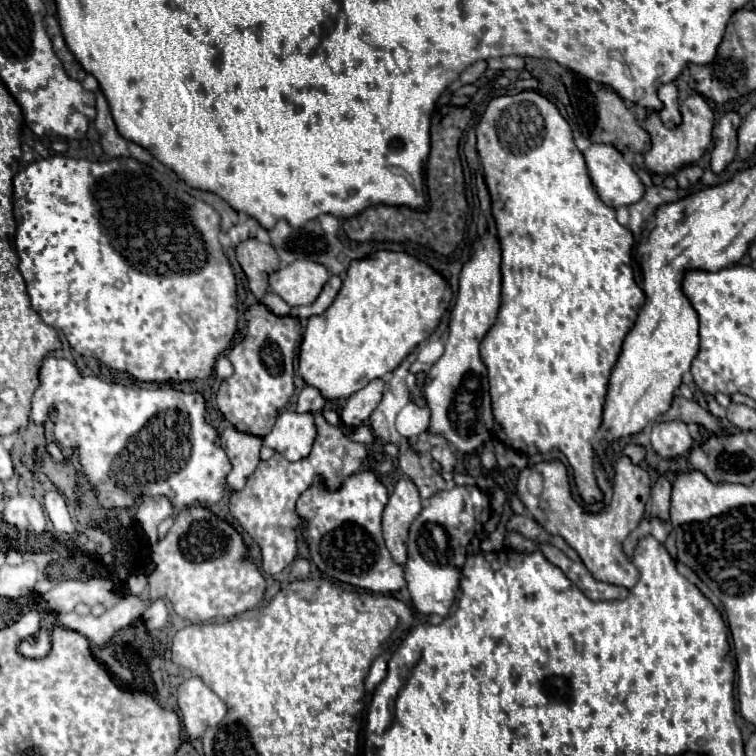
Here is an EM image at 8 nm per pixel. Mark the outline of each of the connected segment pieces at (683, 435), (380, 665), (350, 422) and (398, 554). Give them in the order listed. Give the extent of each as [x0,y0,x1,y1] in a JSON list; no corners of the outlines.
[[650,421,692,459],[366,657,386,691],[340,379,384,429],[382,479,422,563]]

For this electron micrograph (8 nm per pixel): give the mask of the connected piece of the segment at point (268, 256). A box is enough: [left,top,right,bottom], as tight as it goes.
[236,239,280,299]

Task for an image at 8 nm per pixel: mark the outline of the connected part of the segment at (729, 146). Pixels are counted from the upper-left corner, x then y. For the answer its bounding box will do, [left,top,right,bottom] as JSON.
[712,111,740,175]

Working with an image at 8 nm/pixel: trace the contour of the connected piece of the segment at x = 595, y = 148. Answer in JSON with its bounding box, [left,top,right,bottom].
[584,145,642,209]

